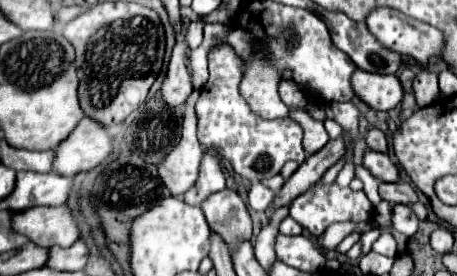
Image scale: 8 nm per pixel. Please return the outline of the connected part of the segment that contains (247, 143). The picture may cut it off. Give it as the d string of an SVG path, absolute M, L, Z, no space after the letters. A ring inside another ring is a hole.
M218 46L210 52L210 78L202 86L196 102L198 140L204 148L212 148L226 158L238 176L250 182L260 182L276 176L288 160L298 164L306 160L302 148L302 126L288 116L266 120L254 114L240 94L240 82L244 76L242 66L242 58L230 46Z

